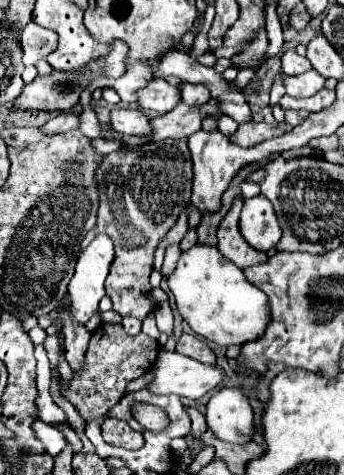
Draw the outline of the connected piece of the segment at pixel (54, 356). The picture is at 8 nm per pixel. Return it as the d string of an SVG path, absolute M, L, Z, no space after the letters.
M47 335L47 339L45 339L45 351L47 351L47 357L49 357L49 361L51 361L51 367L53 369L57 369L57 359L59 359L59 343L57 343L57 335Z

